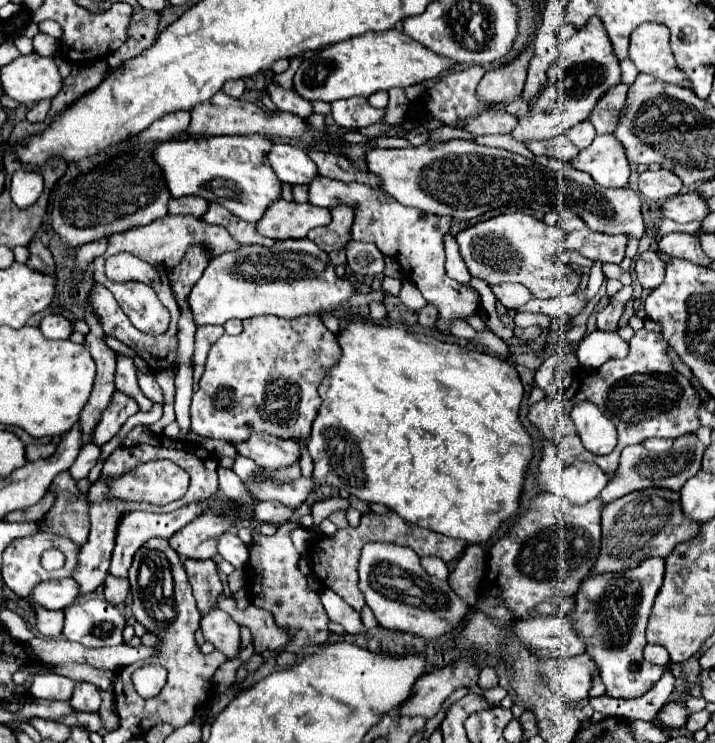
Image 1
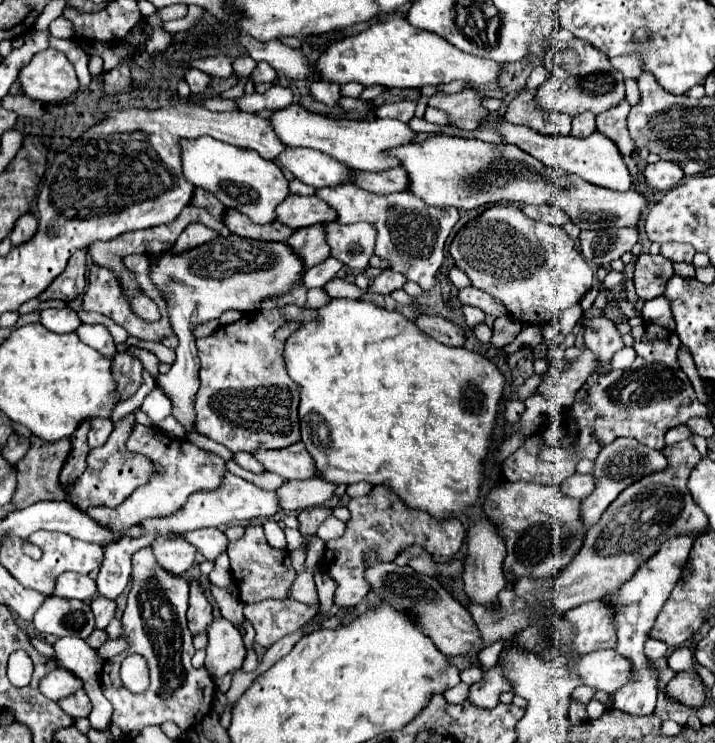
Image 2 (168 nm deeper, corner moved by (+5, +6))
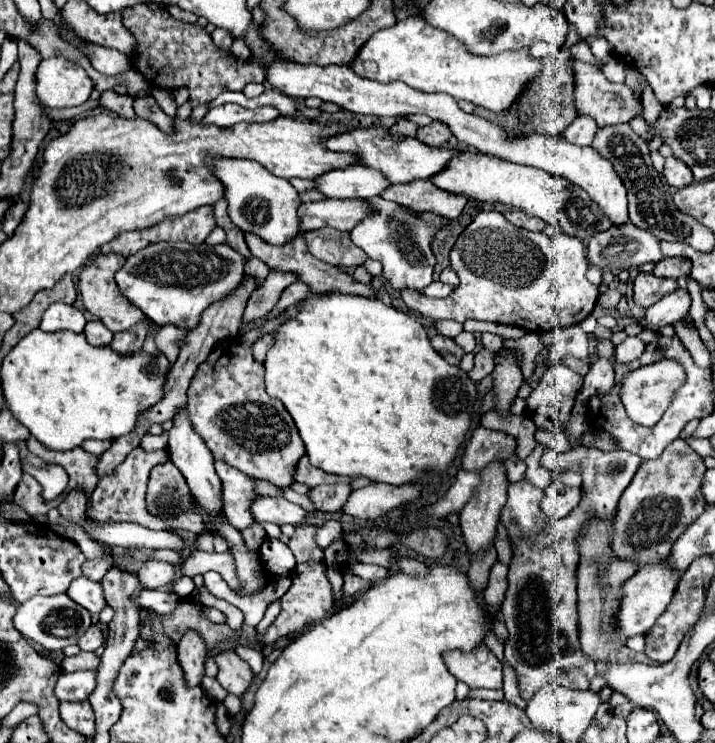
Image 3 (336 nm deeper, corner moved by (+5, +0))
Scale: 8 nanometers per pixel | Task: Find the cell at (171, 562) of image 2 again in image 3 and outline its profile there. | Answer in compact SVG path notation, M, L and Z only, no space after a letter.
M146 560L138 568L138 580L144 588L164 588L178 578L178 568L162 560Z

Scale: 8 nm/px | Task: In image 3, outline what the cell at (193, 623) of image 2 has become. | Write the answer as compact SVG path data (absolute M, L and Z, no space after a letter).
M188 630L182 640L178 642L178 660L186 670L186 682L192 686L200 684L204 674L204 658L206 658L206 642L196 630Z

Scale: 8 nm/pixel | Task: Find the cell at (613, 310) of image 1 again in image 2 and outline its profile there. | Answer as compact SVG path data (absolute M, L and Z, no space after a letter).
M592 318L586 320L586 332L584 332L584 344L586 348L596 356L596 372L606 374L612 372L610 360L614 352L618 352L622 344L622 336L618 334L616 326L608 318Z

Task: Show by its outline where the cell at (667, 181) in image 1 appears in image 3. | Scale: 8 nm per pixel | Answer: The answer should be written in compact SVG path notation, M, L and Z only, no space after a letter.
M666 158L662 178L672 188L684 188L694 180L692 174L690 174L690 168L686 168L686 164L678 162L678 158Z

